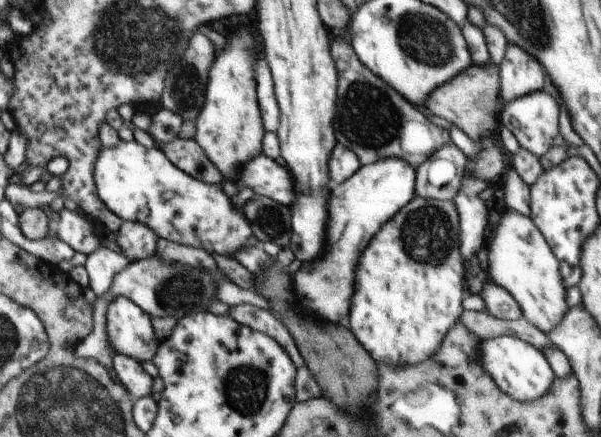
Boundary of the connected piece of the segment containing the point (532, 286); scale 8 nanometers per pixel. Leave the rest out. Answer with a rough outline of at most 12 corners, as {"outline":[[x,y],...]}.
{"outline":[[510,208],[484,268],[541,332],[570,309],[560,261]]}

